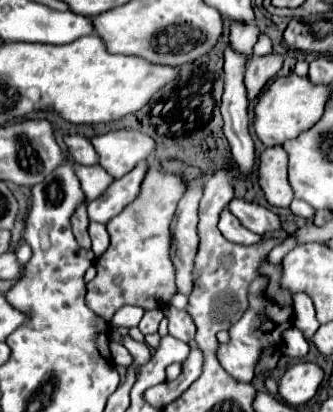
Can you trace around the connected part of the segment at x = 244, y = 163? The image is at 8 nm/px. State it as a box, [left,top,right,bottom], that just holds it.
[221,46,255,176]

